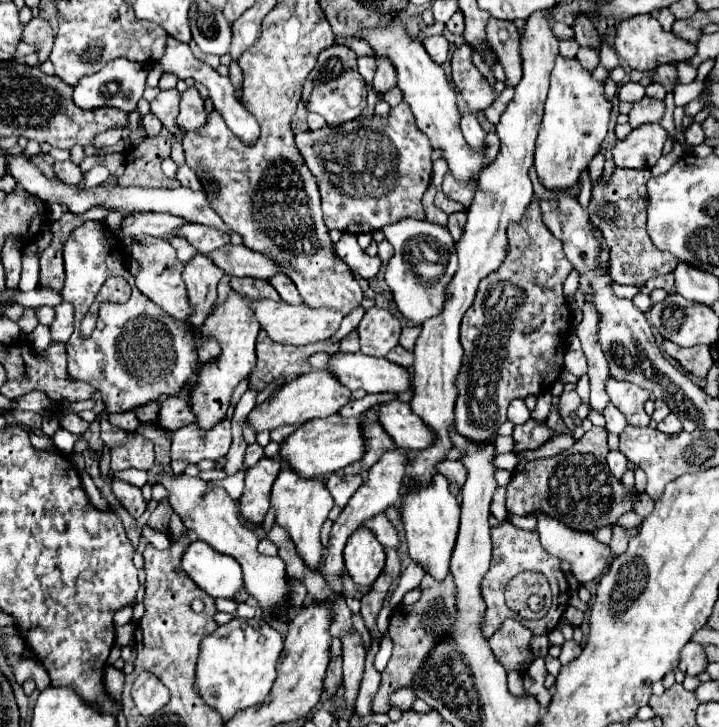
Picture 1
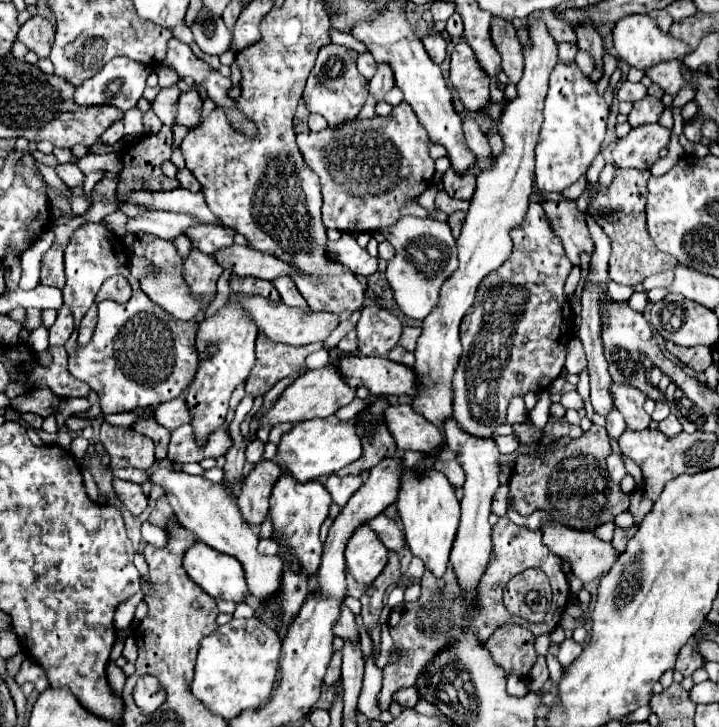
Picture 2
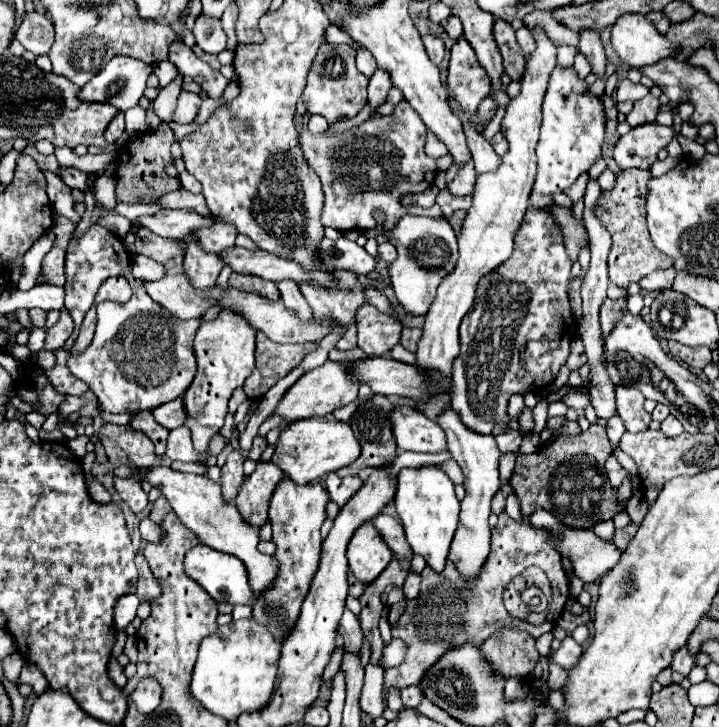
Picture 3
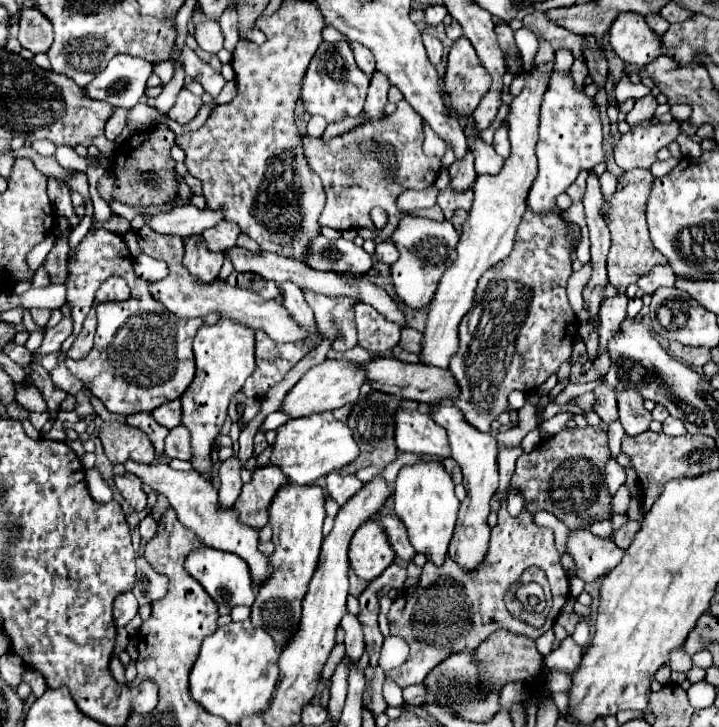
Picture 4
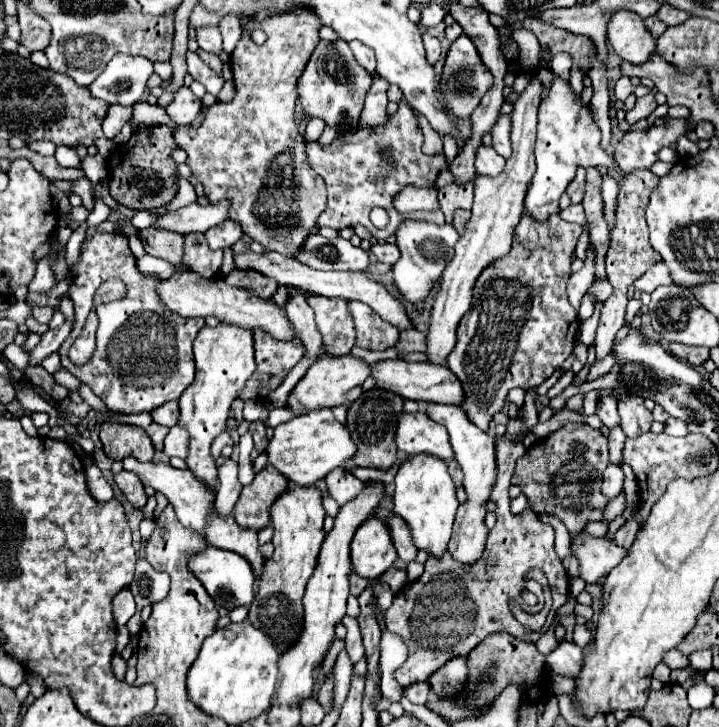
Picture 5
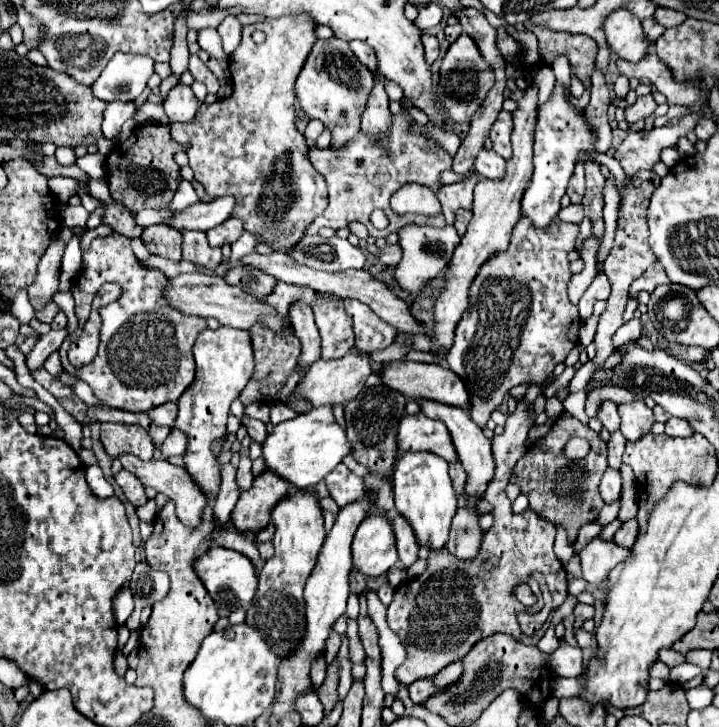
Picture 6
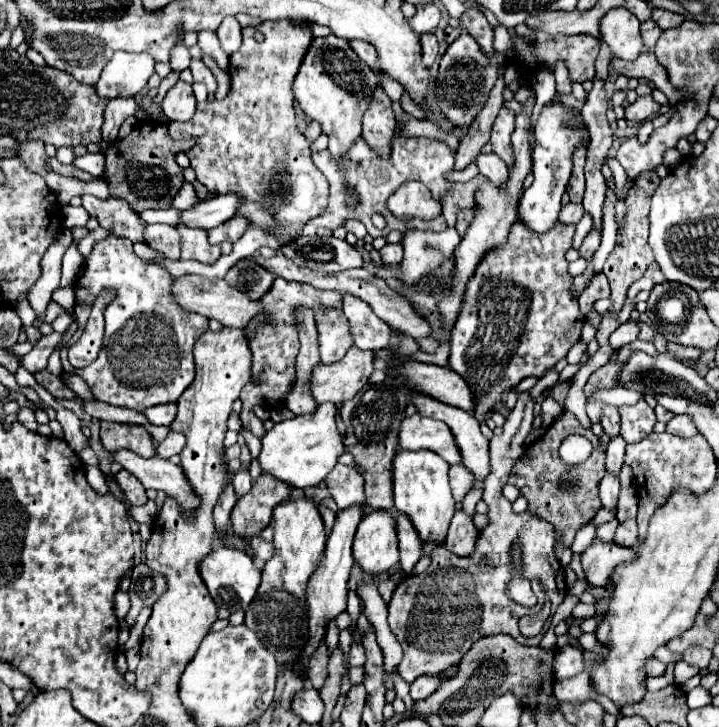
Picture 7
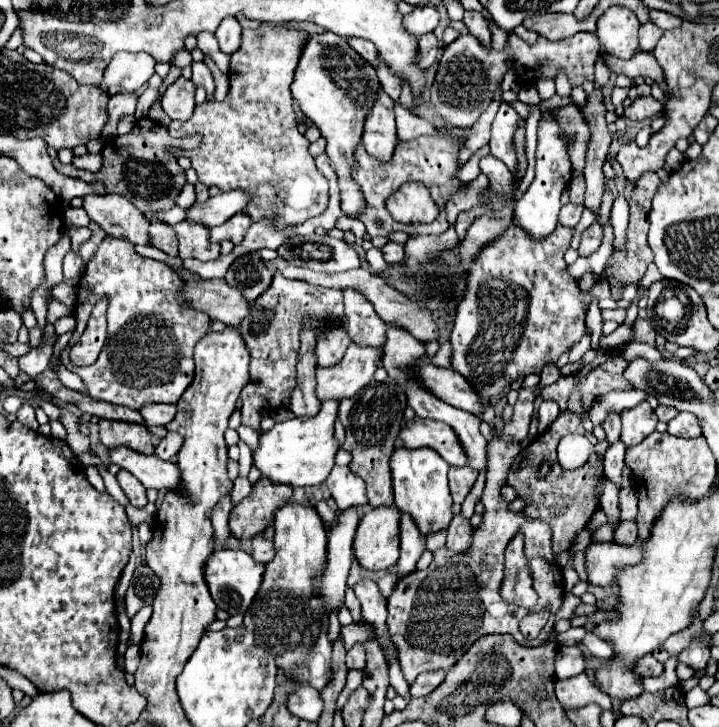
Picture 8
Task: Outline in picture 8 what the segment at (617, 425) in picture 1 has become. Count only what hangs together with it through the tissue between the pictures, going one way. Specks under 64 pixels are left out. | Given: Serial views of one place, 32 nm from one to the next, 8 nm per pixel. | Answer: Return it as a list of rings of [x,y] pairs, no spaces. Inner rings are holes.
[[[616,442],[614,446],[610,446],[606,450],[604,456],[604,476],[616,484],[618,488],[622,488],[622,468],[624,468],[624,446],[620,442]]]

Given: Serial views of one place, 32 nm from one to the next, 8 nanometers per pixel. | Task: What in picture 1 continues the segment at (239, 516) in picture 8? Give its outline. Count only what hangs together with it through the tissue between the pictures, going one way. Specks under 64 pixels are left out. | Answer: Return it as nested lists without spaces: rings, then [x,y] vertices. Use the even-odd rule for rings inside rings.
[[[262,458],[256,466],[246,472],[244,494],[240,496],[240,512],[250,524],[262,524],[268,508],[270,508],[270,492],[272,484],[280,474],[280,462],[272,458]]]

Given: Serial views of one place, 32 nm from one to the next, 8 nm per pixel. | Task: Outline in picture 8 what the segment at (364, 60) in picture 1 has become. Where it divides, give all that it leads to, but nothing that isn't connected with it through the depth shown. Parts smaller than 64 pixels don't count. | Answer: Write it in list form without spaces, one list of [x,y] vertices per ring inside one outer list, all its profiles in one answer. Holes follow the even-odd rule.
[[[348,38],[348,44],[350,44],[360,56],[364,56],[364,60],[368,60],[370,64],[376,62],[378,52],[376,52],[376,46],[374,46],[370,40],[364,40],[364,38]]]

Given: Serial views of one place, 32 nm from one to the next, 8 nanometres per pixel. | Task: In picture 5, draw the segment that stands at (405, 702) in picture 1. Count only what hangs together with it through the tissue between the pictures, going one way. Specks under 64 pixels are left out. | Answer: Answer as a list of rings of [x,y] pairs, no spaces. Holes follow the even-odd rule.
[[[416,682],[416,684],[408,686],[404,692],[406,692],[406,696],[412,704],[426,704],[428,698],[430,698],[432,688],[430,688],[428,682]]]

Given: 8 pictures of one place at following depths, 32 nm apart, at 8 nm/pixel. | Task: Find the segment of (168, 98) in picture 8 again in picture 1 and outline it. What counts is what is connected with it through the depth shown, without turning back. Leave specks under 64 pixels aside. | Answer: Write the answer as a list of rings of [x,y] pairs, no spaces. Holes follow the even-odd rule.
[[[188,88],[182,94],[180,100],[180,114],[178,114],[178,126],[184,130],[194,130],[206,124],[206,112],[204,112],[204,100],[200,98],[196,88]]]

